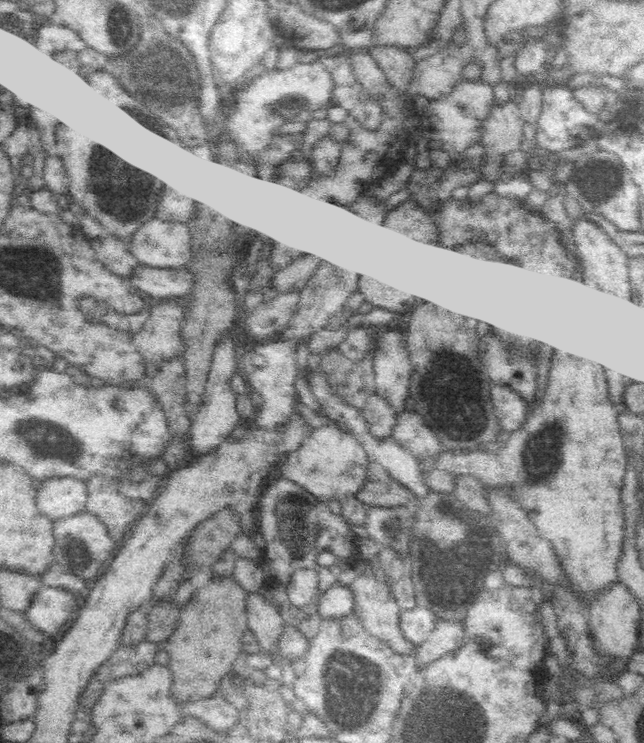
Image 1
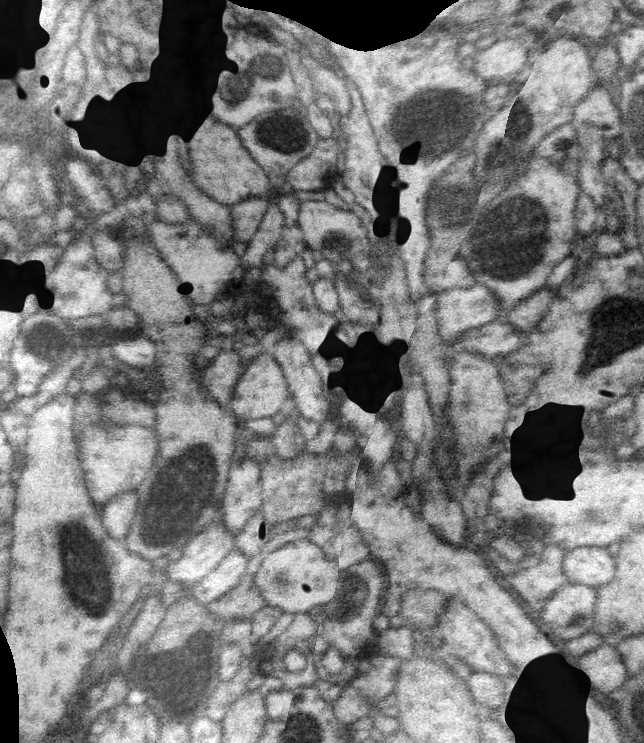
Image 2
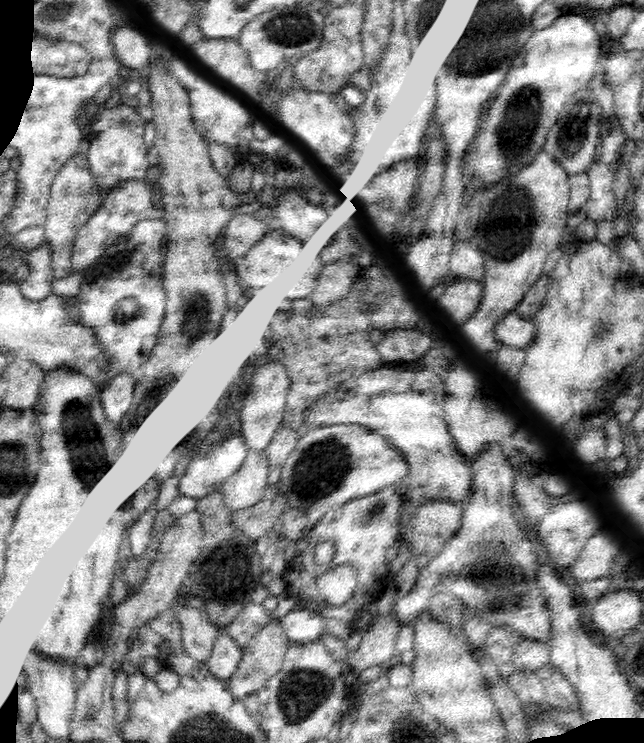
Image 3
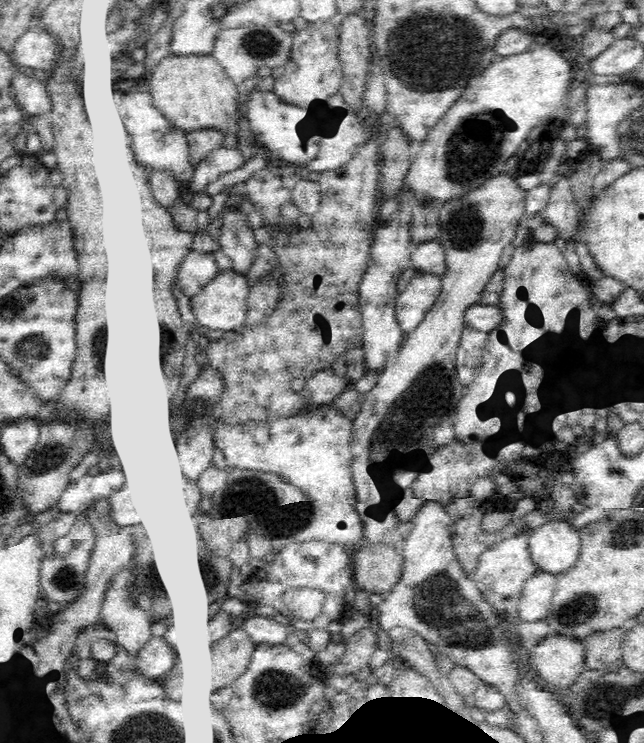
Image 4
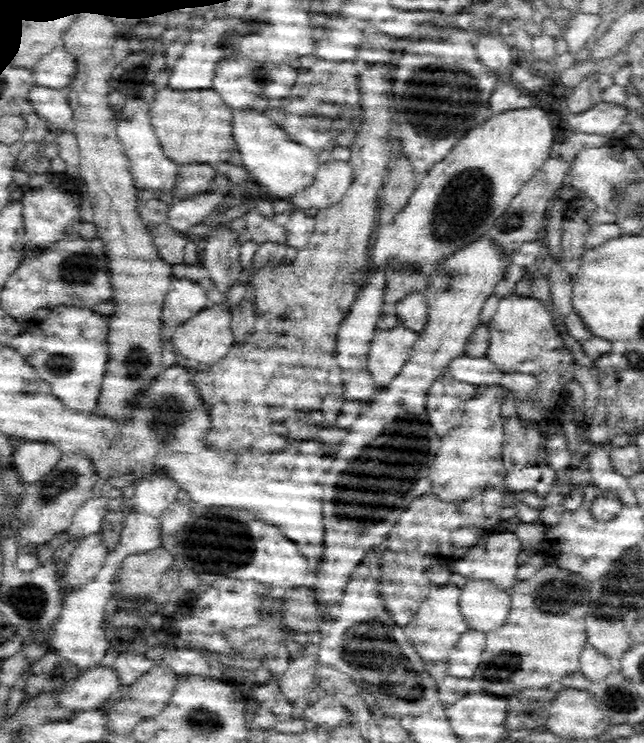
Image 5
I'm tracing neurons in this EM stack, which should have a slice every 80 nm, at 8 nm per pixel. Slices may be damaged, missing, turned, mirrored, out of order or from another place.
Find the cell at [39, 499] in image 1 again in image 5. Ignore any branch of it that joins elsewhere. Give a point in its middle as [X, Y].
[484, 607]

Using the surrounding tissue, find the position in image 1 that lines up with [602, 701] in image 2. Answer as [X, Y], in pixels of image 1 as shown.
[55, 646]

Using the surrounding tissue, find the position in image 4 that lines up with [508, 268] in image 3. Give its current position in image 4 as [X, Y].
[467, 261]

